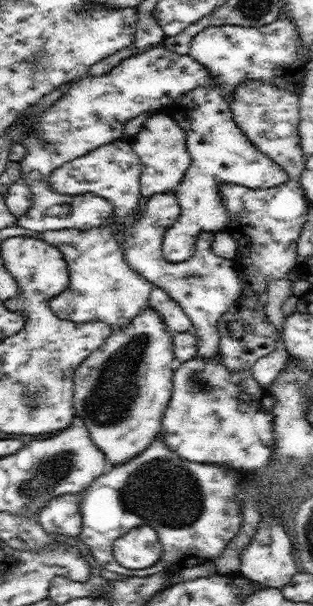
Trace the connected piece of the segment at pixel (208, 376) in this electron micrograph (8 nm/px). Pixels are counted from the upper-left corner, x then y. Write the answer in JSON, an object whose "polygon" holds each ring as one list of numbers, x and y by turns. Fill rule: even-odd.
{"polygon":[[195,357,183,364,176,364,172,378,172,395,164,411,159,437,174,453,187,461,203,464,227,464,233,469,256,470,267,465,272,457,273,400,269,391,261,388,253,378,251,369,229,371,221,358,209,362]]}

